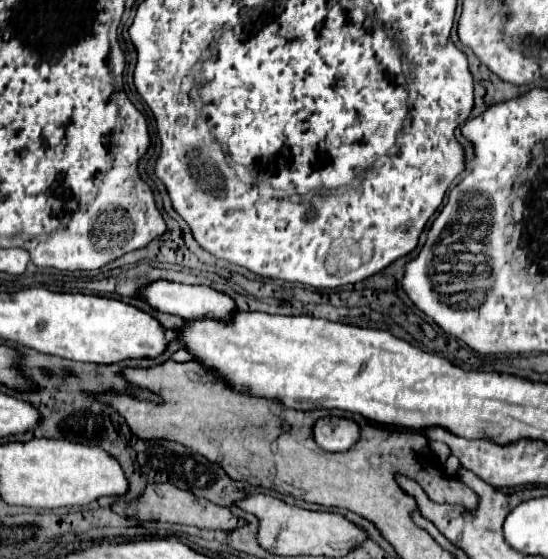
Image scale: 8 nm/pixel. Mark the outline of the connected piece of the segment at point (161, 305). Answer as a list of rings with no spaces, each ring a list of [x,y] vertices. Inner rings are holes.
[[[153,281],[151,285],[143,285],[137,291],[137,297],[145,303],[149,303],[153,309],[161,313],[171,313],[181,319],[225,319],[227,313],[235,311],[235,303],[231,297],[227,297],[221,291],[215,291],[211,287],[193,287],[193,285],[183,285],[183,283],[171,283],[171,281]]]

